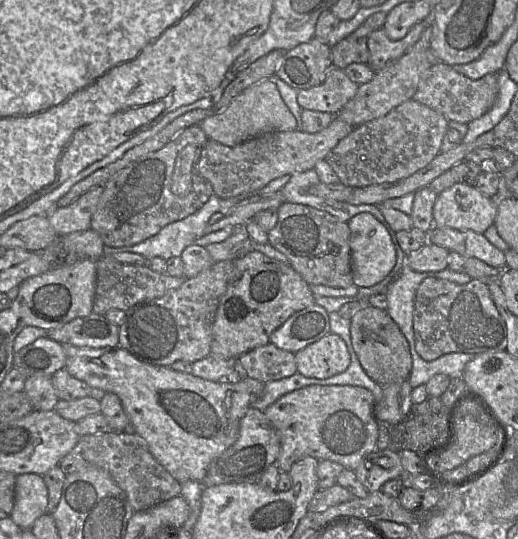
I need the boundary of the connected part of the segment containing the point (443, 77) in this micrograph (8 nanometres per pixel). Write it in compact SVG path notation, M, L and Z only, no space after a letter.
M439 61L423 74L412 99L441 113L449 122L468 124L494 106L498 93L497 74L490 73L473 80L457 72L453 66Z

